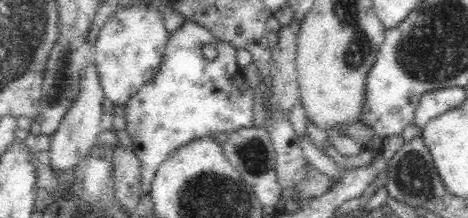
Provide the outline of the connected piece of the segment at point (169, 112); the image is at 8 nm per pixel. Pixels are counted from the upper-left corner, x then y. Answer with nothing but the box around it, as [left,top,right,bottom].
[124,20,254,195]

